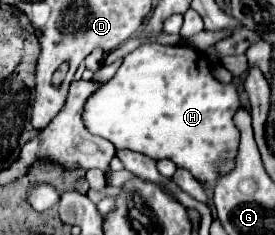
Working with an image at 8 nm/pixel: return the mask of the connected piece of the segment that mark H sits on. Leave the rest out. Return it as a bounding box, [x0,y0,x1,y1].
[83,44,239,186]

